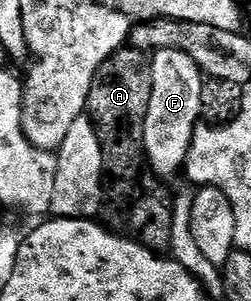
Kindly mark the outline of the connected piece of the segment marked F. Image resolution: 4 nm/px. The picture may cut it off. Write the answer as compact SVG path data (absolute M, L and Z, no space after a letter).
M160 48L152 55L152 90L148 103L147 118L144 119L144 146L148 167L153 167L152 175L157 178L173 176L180 173L189 157L190 143L193 141L194 130L198 125L202 110L202 86L204 75L198 64L185 51L174 48Z

